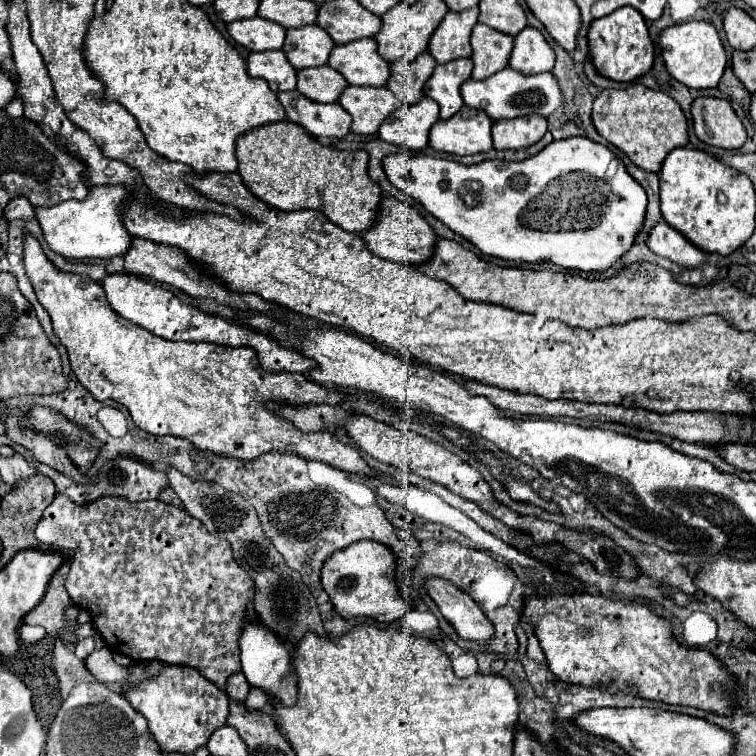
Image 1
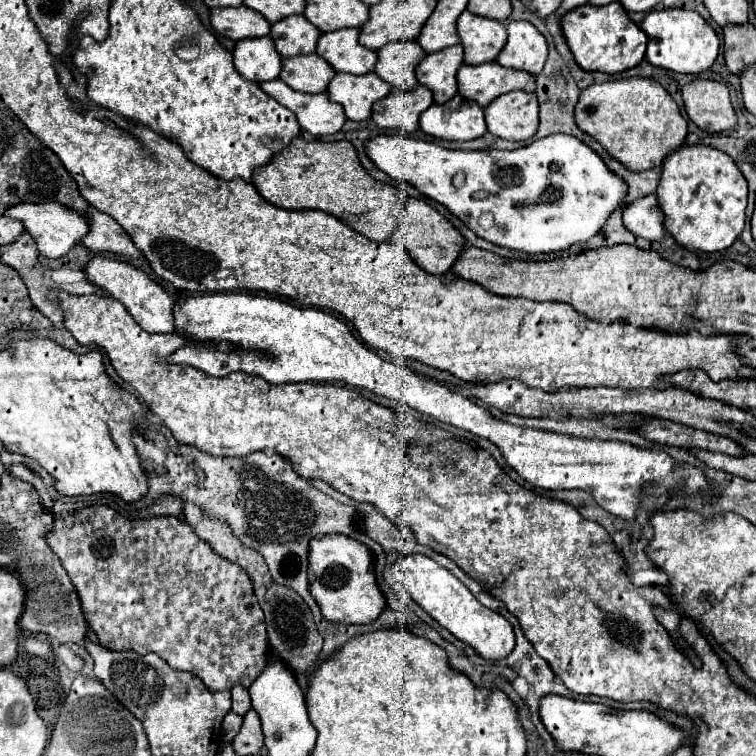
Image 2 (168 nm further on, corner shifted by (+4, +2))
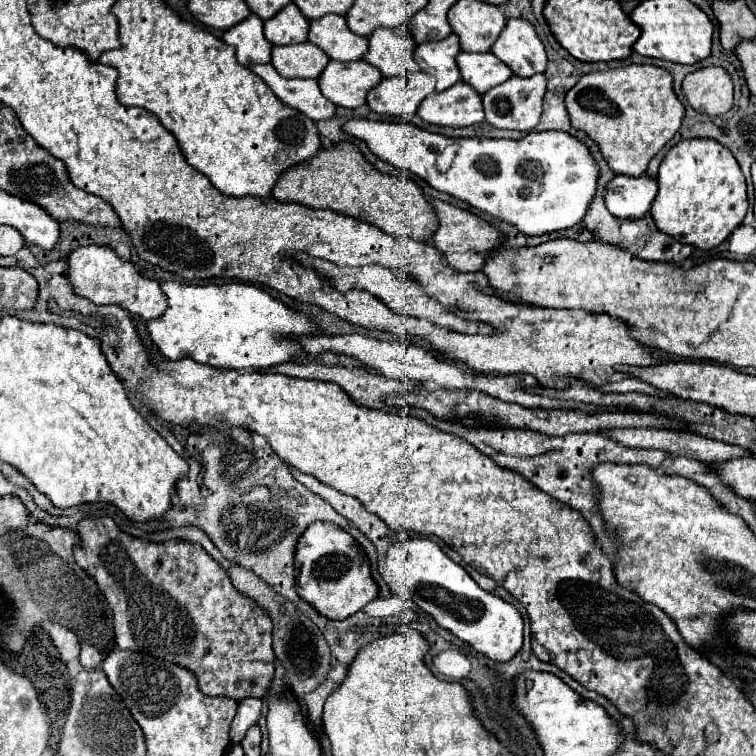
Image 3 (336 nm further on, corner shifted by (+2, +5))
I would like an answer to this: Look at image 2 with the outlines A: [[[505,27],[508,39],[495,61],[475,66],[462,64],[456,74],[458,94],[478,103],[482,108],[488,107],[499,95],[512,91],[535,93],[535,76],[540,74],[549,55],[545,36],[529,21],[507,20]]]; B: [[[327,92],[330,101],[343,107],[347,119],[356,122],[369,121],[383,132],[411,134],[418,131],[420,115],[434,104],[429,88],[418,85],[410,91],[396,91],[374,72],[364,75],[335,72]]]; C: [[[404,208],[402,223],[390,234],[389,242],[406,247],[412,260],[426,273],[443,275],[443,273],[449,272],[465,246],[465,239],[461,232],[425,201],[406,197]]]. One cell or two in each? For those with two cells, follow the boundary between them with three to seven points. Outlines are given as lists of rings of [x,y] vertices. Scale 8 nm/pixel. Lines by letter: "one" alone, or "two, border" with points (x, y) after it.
A: two, border (495, 60), (504, 66), (530, 72), (534, 76)
B: two, border (393, 91), (390, 91), (371, 107), (370, 121)
C: one

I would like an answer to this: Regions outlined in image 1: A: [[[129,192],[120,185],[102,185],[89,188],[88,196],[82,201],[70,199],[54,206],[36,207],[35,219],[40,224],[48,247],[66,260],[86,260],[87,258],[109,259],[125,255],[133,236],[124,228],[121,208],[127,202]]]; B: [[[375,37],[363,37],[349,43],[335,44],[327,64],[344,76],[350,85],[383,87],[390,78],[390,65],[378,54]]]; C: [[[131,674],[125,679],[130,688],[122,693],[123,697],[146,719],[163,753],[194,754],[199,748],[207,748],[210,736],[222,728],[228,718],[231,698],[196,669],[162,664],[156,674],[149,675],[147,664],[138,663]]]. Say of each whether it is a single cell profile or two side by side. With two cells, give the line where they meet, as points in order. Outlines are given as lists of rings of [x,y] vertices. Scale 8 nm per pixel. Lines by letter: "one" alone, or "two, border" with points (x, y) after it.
A: one
B: one
C: one

